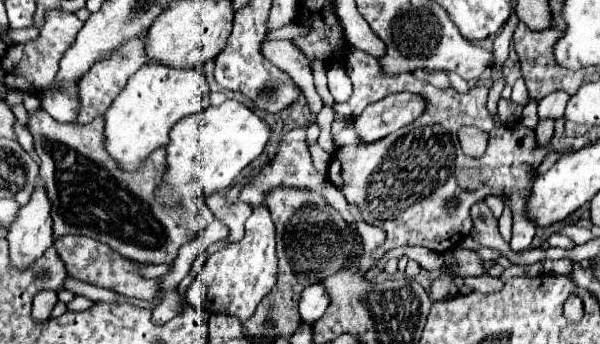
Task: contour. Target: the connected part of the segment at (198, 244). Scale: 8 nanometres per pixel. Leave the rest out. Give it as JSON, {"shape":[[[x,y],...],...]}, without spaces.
{"shape":[[[38,110],[36,114],[30,116],[30,124],[28,126],[30,126],[30,134],[34,136],[36,154],[40,158],[40,178],[44,182],[46,194],[48,194],[50,204],[52,204],[50,214],[52,214],[52,220],[54,220],[54,240],[58,240],[58,238],[62,238],[66,234],[84,234],[84,236],[90,236],[94,240],[106,242],[110,248],[114,248],[116,252],[120,252],[122,256],[132,258],[132,260],[140,260],[140,262],[148,260],[152,264],[172,264],[174,262],[172,270],[158,278],[158,290],[156,290],[158,298],[150,300],[150,302],[148,300],[134,300],[134,298],[120,296],[120,294],[114,291],[80,282],[80,280],[72,278],[70,274],[66,274],[66,278],[64,278],[64,282],[60,286],[62,290],[70,290],[74,296],[86,296],[93,302],[128,302],[128,304],[138,306],[138,308],[154,310],[162,302],[164,294],[170,288],[176,288],[186,278],[186,274],[190,272],[192,262],[196,260],[197,256],[204,252],[212,242],[222,240],[222,236],[224,238],[228,236],[228,226],[224,222],[216,222],[218,218],[214,218],[214,222],[210,226],[206,226],[204,230],[200,231],[200,216],[198,216],[198,212],[194,208],[188,208],[184,204],[166,206],[166,204],[158,202],[154,192],[162,184],[164,174],[166,174],[166,146],[154,150],[154,154],[150,154],[138,166],[138,170],[128,172],[106,152],[106,146],[104,146],[104,116],[94,118],[92,124],[78,126],[78,124],[58,124],[50,114]]]}

